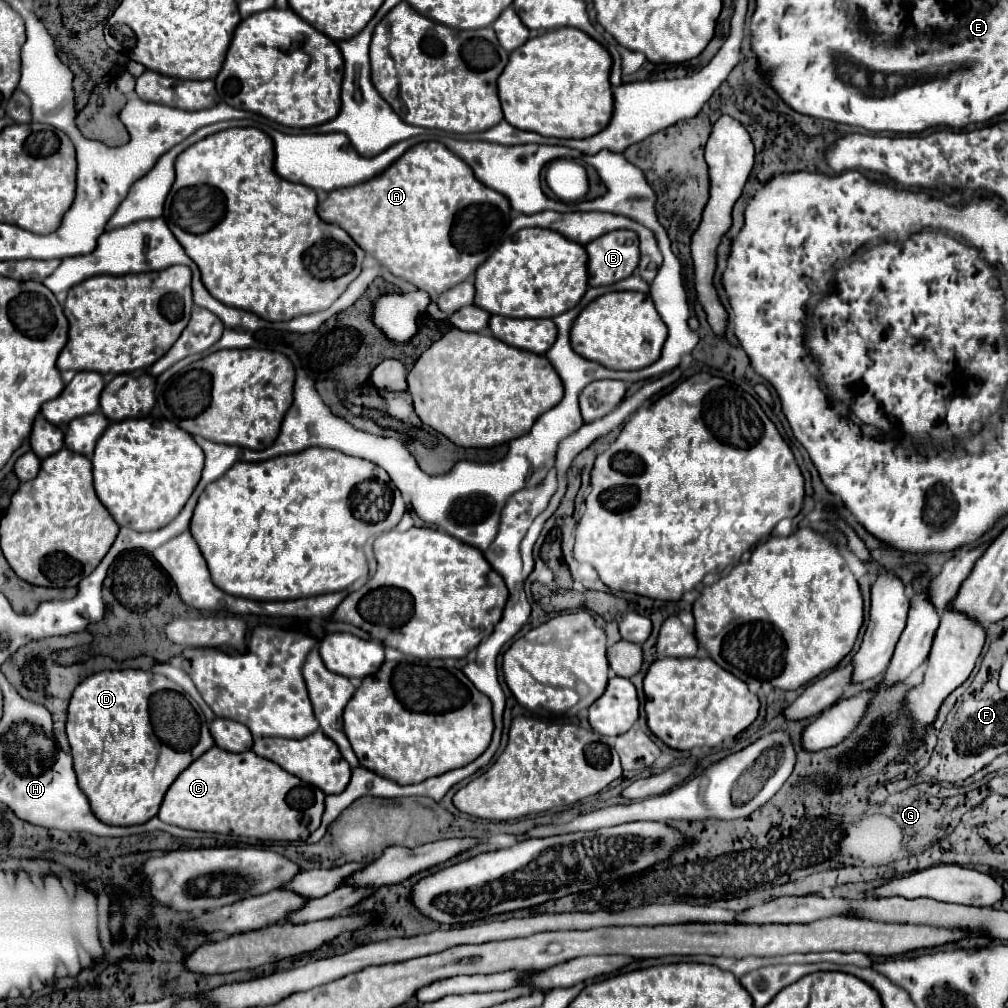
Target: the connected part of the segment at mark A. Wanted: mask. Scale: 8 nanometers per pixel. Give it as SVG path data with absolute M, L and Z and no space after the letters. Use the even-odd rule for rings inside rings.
M439 141L413 145L381 175L355 187L331 191L319 207L323 221L345 229L361 249L373 255L393 275L429 293L431 305L427 307L427 313L437 321L445 321L449 315L437 307L435 297L473 275L489 257L489 245L497 231L503 231L511 221L511 205L507 197L485 187L473 175L471 167ZM471 207L475 209L469 213L477 213L477 219L485 219L485 229L481 231L483 243L479 239L477 247L471 247L469 253L457 249L449 235L455 215L461 215Z

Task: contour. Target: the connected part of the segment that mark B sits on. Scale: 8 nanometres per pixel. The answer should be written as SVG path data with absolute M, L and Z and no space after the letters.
M619 229L591 241L587 247L589 255L589 285L613 285L633 275L639 265L639 239L637 233Z

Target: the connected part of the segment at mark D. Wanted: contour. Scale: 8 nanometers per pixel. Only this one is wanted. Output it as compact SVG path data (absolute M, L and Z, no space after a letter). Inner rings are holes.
M123 669L89 675L73 691L67 717L73 767L95 817L107 825L141 825L153 819L171 783L209 749L197 745L191 751L175 751L155 737L149 719L149 697L165 689L181 691L163 675Z

